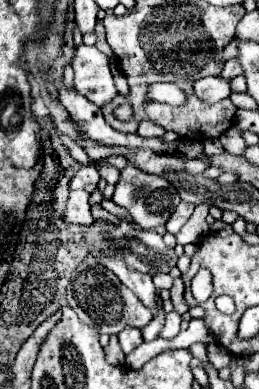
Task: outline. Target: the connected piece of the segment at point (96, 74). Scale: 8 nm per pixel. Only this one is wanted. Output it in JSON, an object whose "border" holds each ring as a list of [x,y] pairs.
{"border":[[[78,46],[76,56],[72,60],[72,68],[74,90],[86,96],[96,106],[108,104],[118,94],[110,72],[110,62],[94,46]]]}

